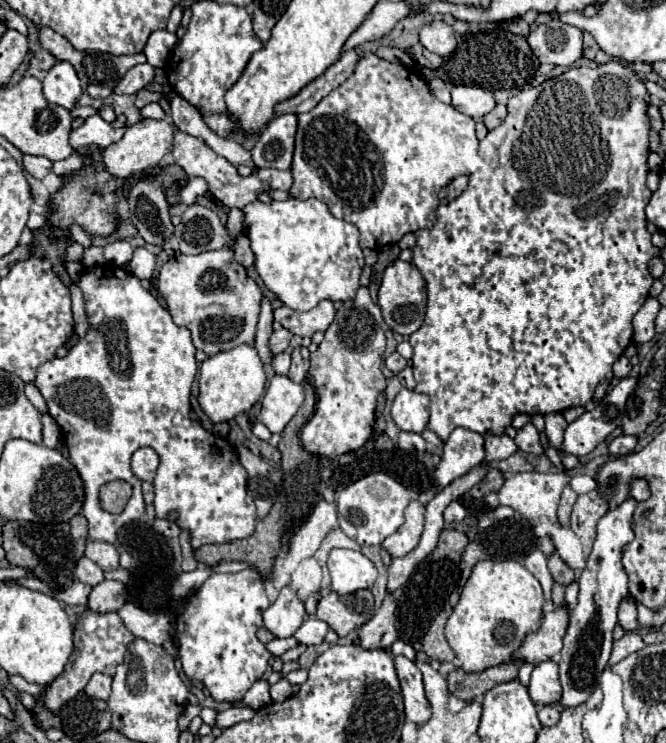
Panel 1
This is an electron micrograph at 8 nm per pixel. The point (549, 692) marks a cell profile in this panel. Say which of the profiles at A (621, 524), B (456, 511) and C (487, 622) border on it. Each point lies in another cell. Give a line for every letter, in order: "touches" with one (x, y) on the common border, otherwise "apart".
A: touches (559, 681)
B: apart
C: apart

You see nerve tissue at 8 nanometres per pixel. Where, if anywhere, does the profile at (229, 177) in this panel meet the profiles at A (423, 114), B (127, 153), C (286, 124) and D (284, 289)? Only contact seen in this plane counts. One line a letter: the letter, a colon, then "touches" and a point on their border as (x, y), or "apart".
A: touches (292, 180)
B: touches (172, 147)
C: touches (275, 167)
D: touches (248, 203)

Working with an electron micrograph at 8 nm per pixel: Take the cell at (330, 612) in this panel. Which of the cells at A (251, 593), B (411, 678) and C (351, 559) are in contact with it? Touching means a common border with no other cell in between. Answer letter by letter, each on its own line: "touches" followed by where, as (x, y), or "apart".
A: apart
B: apart
C: touches (350, 593)

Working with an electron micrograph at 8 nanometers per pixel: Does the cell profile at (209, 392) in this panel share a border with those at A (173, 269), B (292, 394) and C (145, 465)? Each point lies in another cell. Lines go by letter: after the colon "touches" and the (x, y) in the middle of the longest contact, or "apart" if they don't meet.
A: touches (231, 348)
B: touches (264, 391)
C: apart

